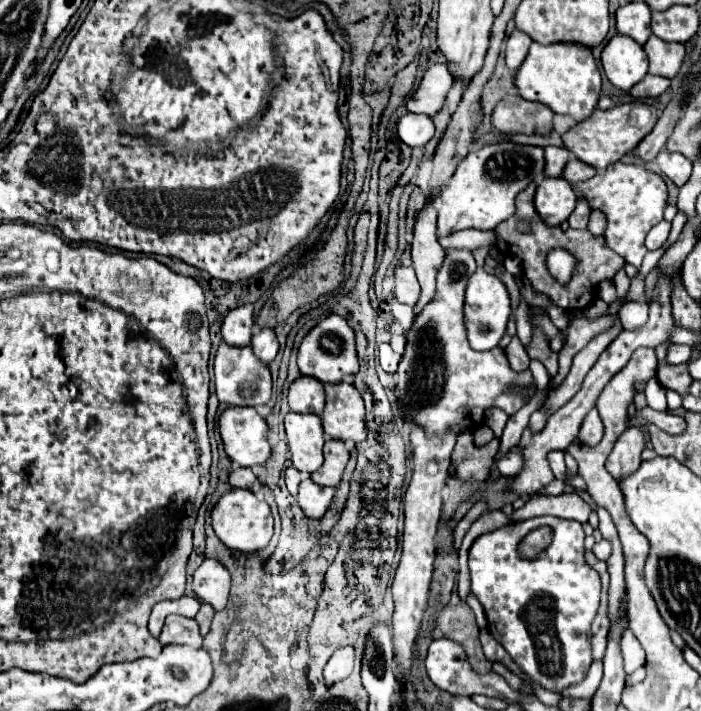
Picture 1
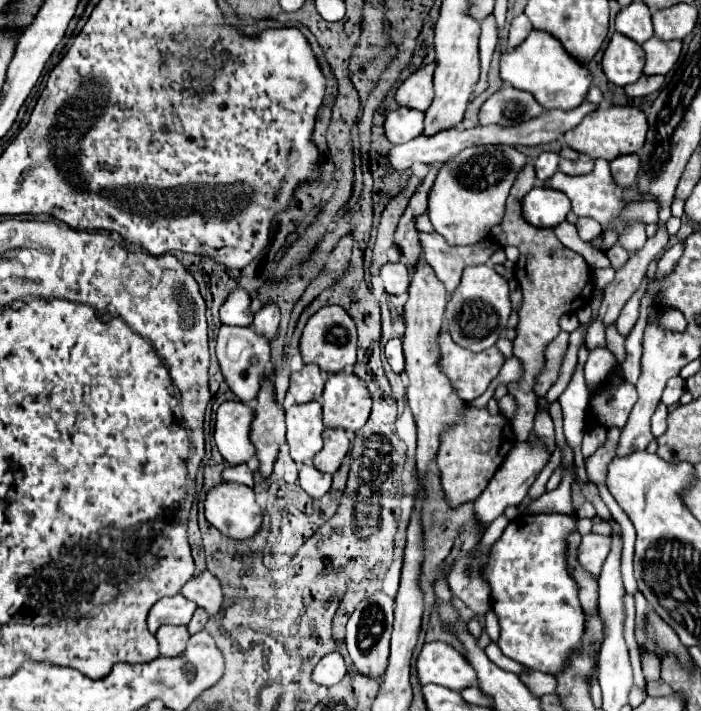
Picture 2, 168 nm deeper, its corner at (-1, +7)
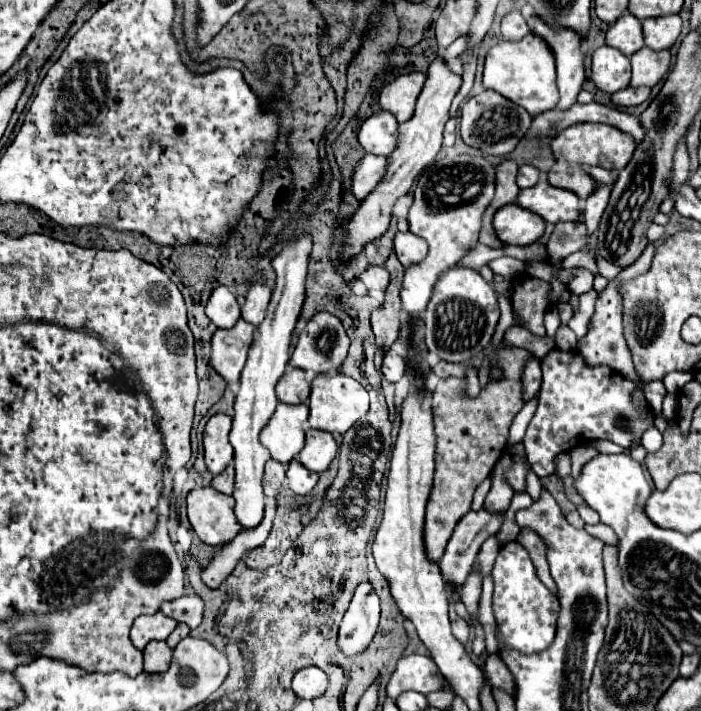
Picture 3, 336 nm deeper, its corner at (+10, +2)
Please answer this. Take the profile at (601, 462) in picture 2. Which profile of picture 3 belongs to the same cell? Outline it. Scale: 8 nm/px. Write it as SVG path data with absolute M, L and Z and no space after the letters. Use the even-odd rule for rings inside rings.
M577 446L577 448L573 448L573 450L571 450L571 458L573 458L573 472L571 472L571 476L575 478L577 474L581 474L583 466L585 466L589 460L593 460L597 454L599 454L599 452L597 452L595 448L589 448L589 446Z

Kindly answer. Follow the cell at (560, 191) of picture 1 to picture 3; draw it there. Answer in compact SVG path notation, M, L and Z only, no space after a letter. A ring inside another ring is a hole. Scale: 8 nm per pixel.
M505 204L499 208L493 218L493 226L505 244L521 246L537 242L545 232L545 220L519 204Z

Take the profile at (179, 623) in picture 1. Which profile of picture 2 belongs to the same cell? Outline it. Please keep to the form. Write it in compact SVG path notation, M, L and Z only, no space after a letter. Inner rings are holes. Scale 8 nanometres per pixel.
M164 625L156 631L156 639L160 643L160 655L164 657L176 657L186 649L186 643L190 639L186 627L174 627Z

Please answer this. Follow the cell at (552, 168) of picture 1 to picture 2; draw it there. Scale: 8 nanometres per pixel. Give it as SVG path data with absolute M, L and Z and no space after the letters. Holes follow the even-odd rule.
M540 153L536 159L536 177L540 183L548 181L556 171L558 171L558 161L560 157L556 153Z

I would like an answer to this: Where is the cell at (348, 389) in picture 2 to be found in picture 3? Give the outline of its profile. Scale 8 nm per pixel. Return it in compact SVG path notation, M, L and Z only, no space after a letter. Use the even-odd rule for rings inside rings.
M337 372L337 374L321 374L313 378L313 390L309 398L309 426L319 428L331 434L345 434L359 418L363 418L369 410L367 390L353 378Z

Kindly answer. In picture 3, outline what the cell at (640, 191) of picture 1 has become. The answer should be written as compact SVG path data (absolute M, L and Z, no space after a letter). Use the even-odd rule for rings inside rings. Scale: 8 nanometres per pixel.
M539 180L531 188L519 192L517 204L543 216L547 222L577 222L581 214L581 200L575 192L551 186L549 182Z

